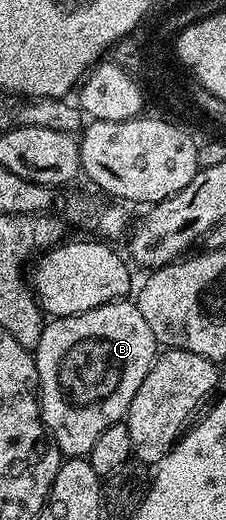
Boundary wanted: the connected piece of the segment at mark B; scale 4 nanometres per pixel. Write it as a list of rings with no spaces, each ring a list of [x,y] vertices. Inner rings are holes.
[[[131,299],[110,301],[93,311],[48,320],[33,350],[39,376],[39,414],[64,458],[90,454],[105,427],[123,421],[157,356],[149,323]]]

